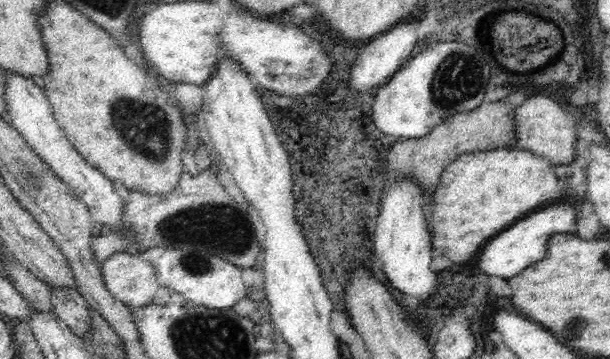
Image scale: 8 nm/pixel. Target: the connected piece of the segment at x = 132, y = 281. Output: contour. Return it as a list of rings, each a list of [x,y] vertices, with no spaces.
[[[142,252],[113,254],[100,270],[107,291],[131,309],[149,306],[160,287],[155,266],[145,260]]]

